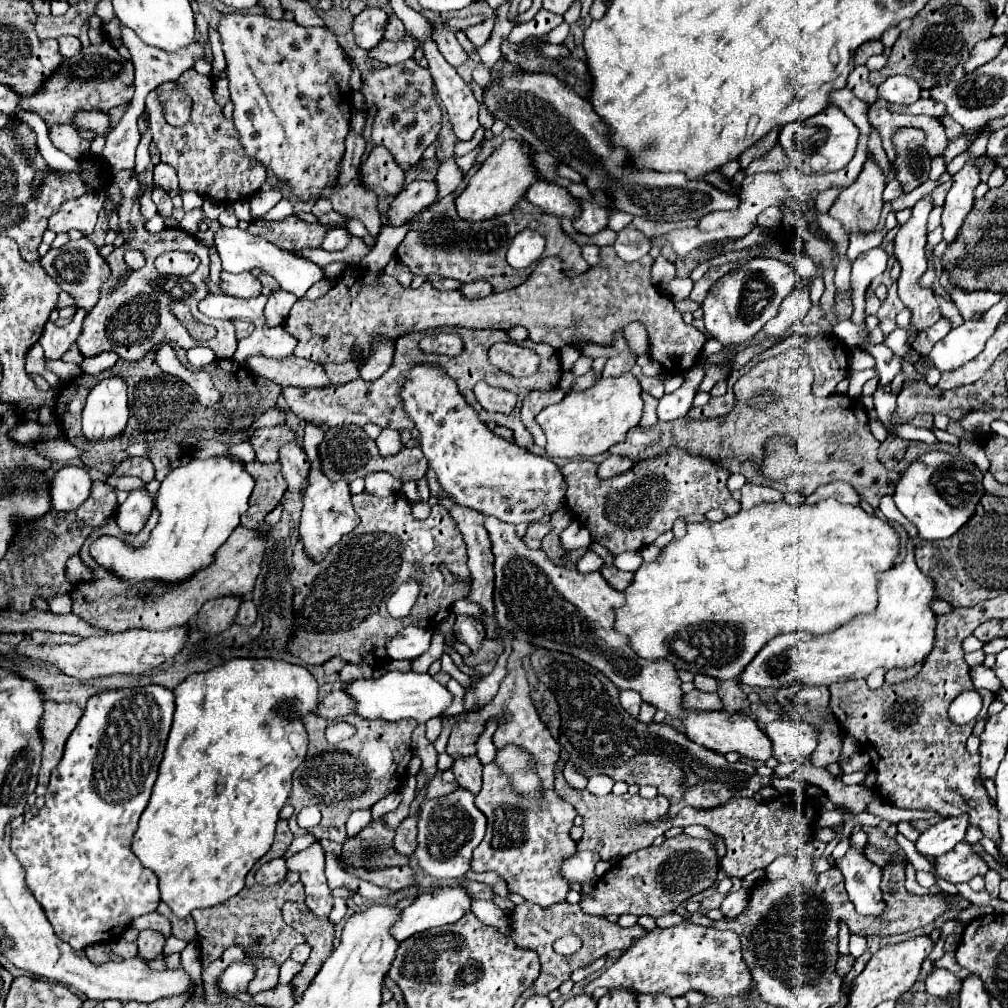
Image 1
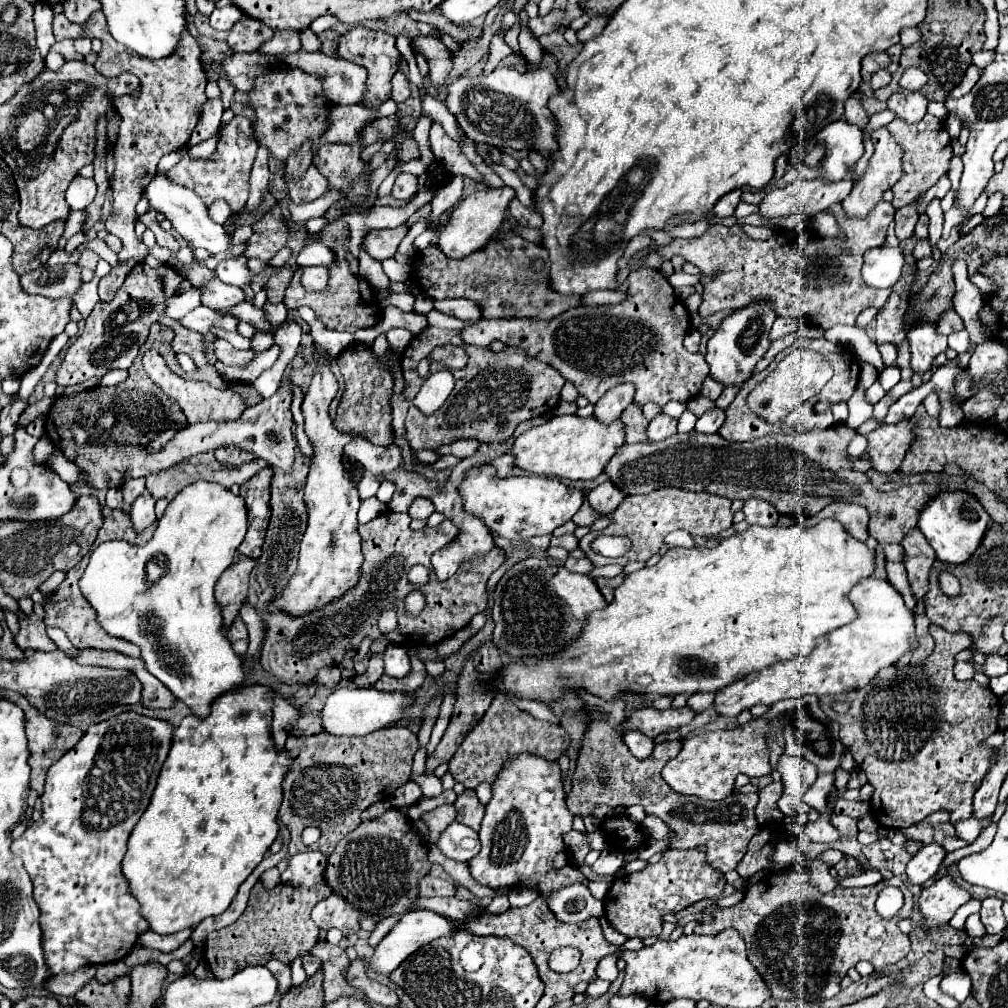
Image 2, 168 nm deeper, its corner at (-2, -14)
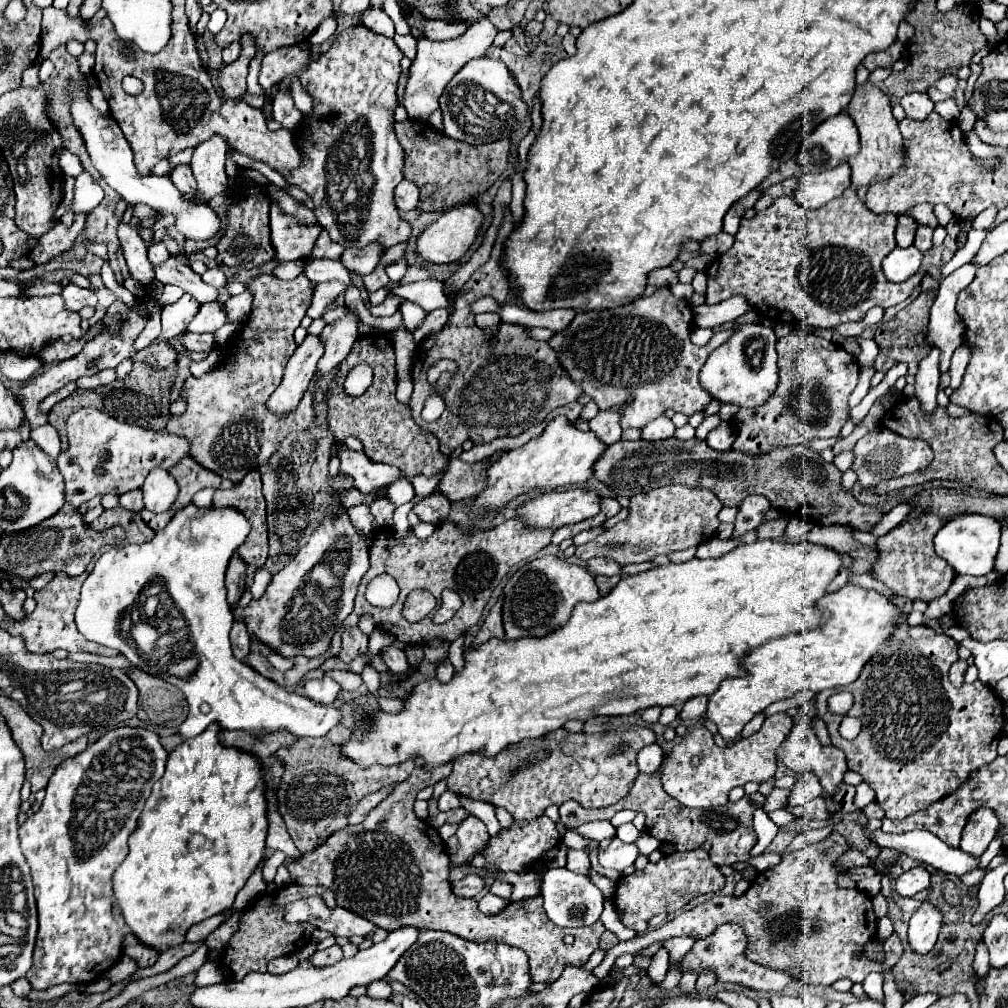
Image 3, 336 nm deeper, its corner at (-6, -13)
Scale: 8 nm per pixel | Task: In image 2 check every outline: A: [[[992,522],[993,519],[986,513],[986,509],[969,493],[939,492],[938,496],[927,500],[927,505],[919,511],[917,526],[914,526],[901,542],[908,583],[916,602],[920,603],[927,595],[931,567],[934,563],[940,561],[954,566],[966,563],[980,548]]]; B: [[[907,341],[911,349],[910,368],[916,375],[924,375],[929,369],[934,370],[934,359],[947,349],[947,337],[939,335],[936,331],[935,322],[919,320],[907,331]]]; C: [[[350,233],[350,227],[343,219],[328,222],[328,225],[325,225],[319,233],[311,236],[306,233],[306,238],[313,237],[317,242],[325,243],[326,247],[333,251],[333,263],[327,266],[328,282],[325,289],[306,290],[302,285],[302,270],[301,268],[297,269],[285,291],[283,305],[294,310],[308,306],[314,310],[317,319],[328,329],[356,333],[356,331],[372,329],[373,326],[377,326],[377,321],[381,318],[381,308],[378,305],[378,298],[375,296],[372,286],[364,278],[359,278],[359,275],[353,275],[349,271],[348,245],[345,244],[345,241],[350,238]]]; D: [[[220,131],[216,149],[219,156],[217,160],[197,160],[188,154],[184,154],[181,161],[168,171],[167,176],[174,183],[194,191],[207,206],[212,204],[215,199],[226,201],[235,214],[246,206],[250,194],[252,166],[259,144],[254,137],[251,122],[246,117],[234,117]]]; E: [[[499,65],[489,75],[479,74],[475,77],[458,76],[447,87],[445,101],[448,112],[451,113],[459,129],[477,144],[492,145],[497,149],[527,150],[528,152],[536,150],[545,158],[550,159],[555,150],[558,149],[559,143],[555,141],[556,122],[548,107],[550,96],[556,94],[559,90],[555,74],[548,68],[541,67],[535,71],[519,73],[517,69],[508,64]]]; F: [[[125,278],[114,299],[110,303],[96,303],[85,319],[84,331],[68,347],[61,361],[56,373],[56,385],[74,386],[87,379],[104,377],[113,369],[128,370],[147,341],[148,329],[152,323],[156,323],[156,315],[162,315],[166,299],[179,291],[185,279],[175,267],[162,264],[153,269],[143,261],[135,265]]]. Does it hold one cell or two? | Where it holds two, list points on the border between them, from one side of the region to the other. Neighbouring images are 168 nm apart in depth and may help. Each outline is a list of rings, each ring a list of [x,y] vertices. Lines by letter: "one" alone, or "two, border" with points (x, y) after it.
A: two, border (918, 526), (928, 543), (937, 560)
B: one
C: one
D: one
E: one
F: one

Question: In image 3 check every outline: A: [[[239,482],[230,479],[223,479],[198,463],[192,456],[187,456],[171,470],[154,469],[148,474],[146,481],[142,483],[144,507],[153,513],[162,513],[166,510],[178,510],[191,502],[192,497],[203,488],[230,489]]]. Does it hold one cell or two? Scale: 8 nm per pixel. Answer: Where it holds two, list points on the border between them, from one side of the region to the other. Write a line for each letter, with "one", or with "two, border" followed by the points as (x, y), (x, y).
A: two, border (169, 471), (178, 489), (171, 508)

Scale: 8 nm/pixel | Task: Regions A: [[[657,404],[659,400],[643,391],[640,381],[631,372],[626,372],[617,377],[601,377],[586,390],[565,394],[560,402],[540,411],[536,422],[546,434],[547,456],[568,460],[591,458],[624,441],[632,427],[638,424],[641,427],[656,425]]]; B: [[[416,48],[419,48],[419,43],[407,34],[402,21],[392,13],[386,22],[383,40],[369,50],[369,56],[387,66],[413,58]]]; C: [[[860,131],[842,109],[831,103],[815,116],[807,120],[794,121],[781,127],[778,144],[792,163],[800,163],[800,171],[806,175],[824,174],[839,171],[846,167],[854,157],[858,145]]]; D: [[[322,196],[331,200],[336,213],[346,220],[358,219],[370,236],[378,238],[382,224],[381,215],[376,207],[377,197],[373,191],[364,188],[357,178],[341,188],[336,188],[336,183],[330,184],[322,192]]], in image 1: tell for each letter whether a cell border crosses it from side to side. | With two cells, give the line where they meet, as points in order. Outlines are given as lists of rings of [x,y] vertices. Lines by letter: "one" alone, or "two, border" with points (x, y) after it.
A: two, border (643, 391), (641, 395), (643, 410), (640, 423)
B: two, border (407, 34), (397, 40), (383, 40)
C: one
D: one

